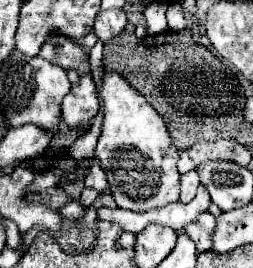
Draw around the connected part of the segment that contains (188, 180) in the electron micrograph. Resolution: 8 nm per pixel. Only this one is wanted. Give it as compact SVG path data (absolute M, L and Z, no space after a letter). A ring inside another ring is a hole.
M190 171L190 173L182 175L182 179L180 179L180 201L182 203L192 201L192 197L196 195L198 185L200 185L200 179L198 179L196 171Z

